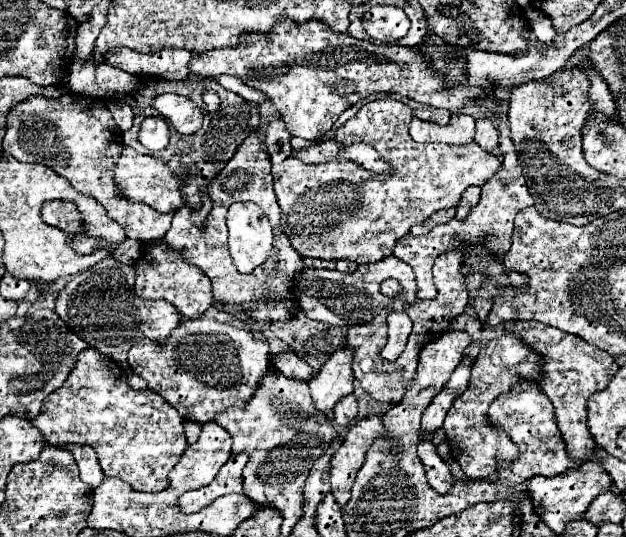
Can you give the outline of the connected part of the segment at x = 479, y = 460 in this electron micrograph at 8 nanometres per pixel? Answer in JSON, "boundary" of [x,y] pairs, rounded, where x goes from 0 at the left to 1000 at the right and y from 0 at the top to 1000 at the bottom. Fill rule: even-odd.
{"boundary":[[[800,622],[797,629],[784,633],[778,644],[772,644],[765,652],[765,663],[752,685],[749,723],[724,749],[724,756],[717,760],[714,778],[711,778],[711,808],[714,808],[717,831],[720,831],[720,849],[736,868],[736,875],[746,890],[752,890],[752,894],[778,890],[794,875],[797,857],[819,860],[829,849],[829,838],[813,819],[813,812],[788,801],[778,790],[775,771],[794,737],[813,730],[826,715],[826,704],[832,696],[839,704],[858,711],[861,678],[864,678],[864,663],[858,663],[845,644],[839,644],[819,622]]]}

